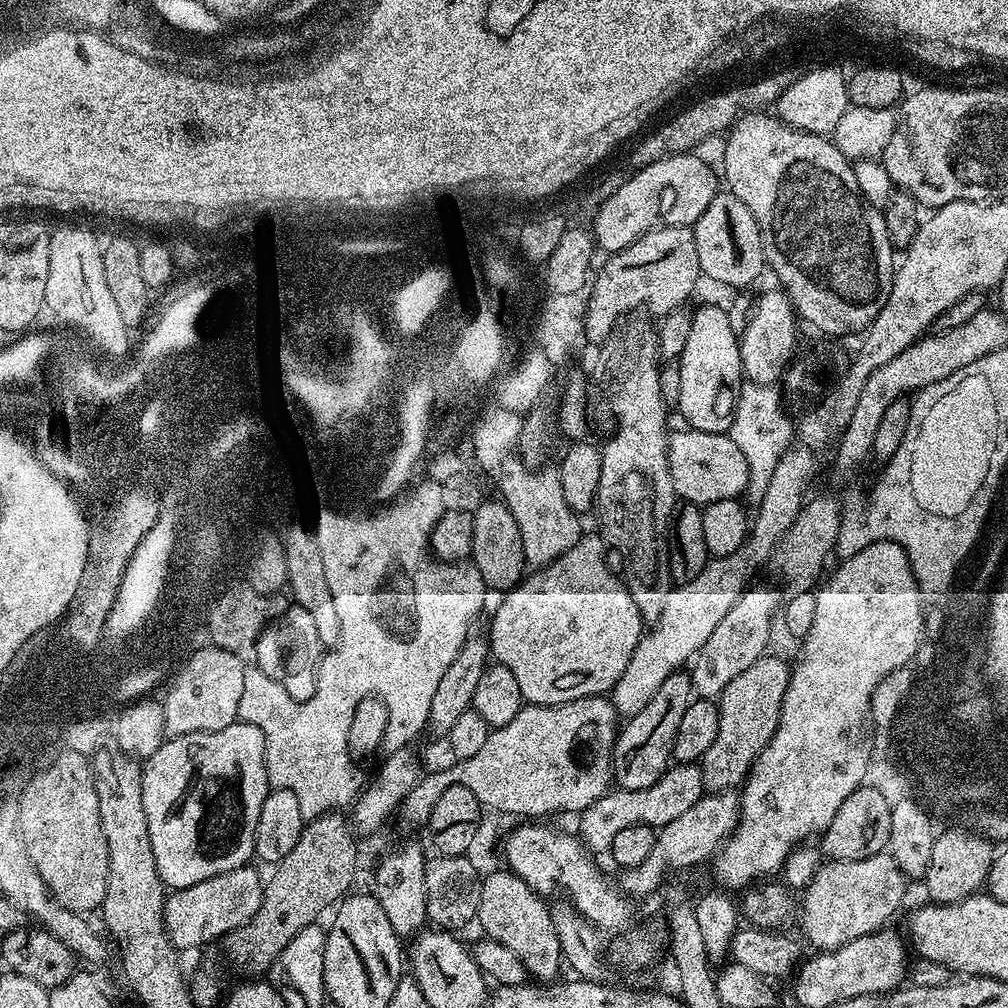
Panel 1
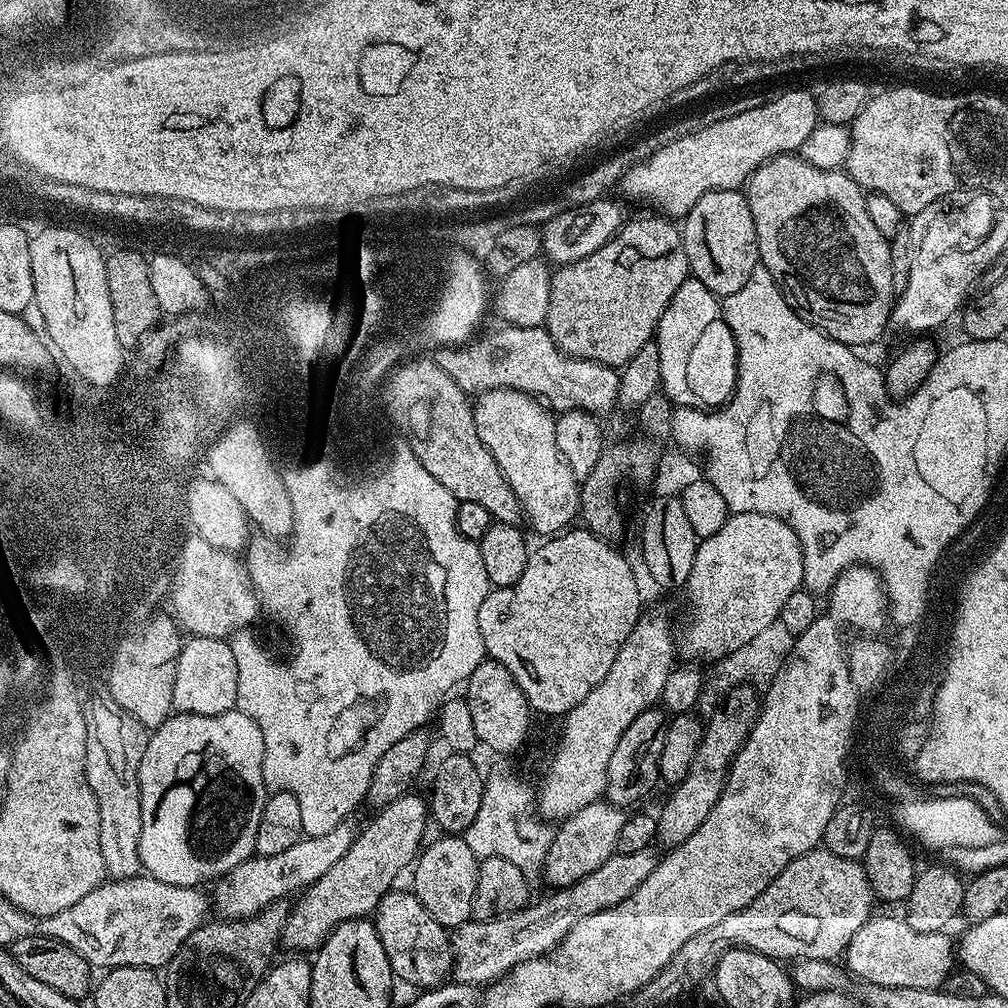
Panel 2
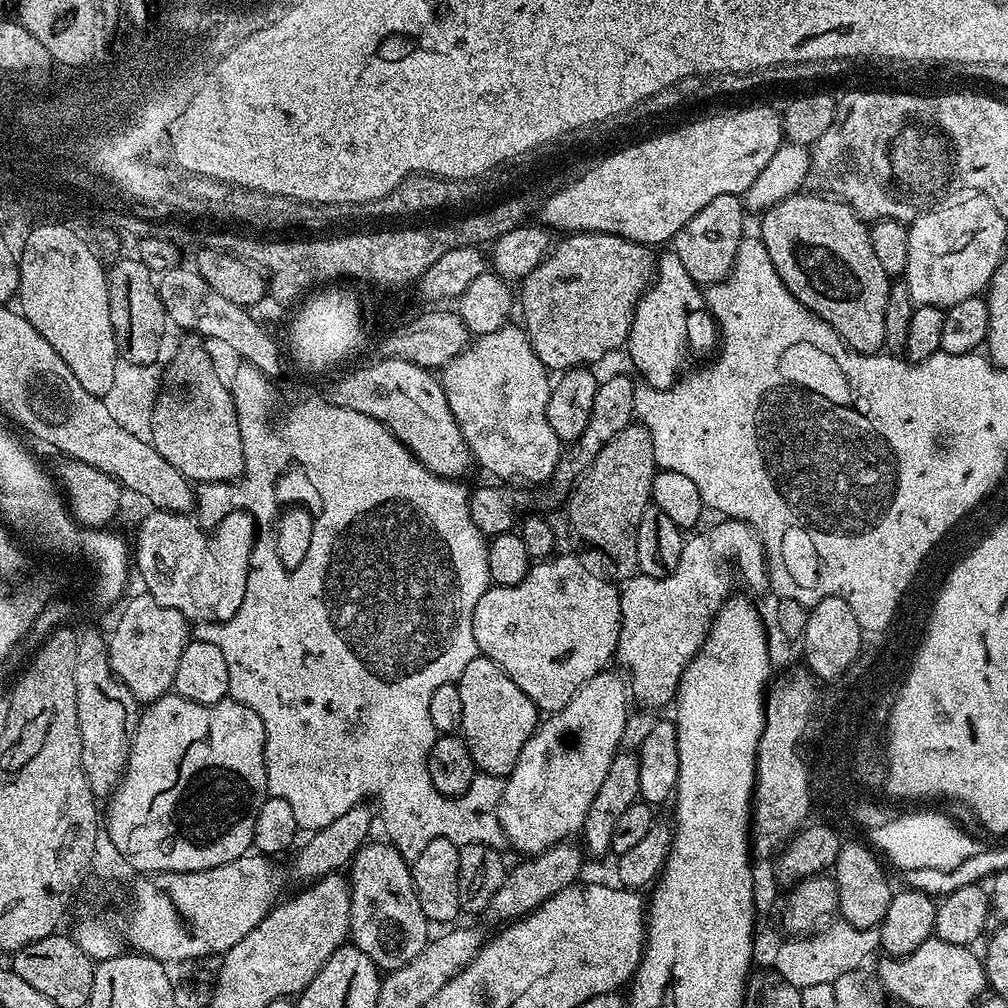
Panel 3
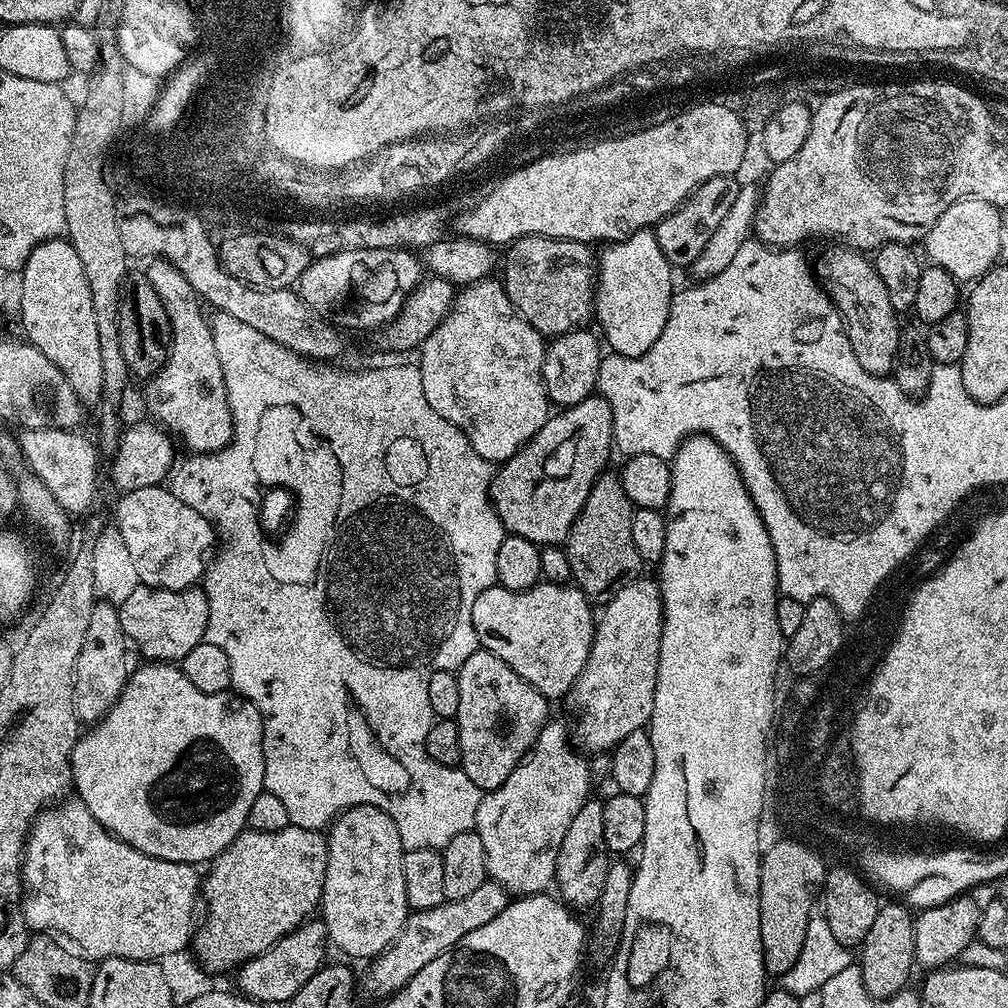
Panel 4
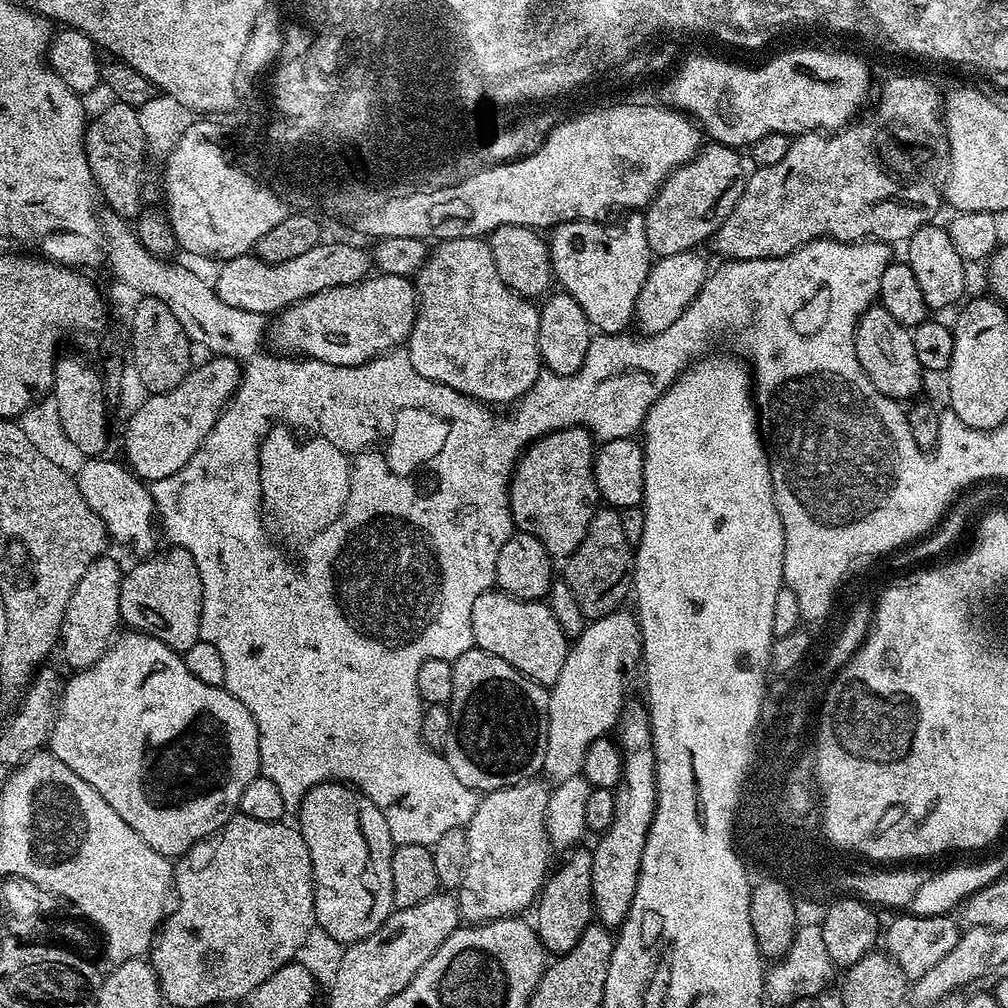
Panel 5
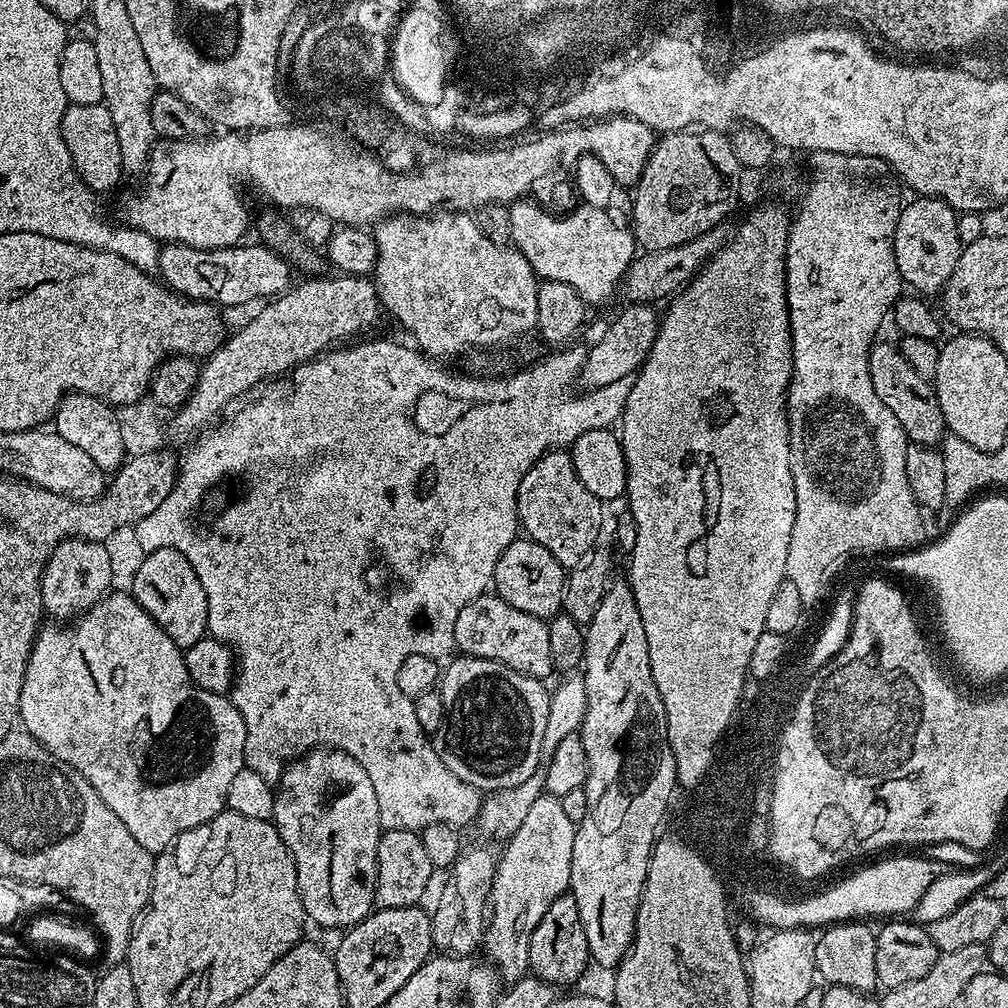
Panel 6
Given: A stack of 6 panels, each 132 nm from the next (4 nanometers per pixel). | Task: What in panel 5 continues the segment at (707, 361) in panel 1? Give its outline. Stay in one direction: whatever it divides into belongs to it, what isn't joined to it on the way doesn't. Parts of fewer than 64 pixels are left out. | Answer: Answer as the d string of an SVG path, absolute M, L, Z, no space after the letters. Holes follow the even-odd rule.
M575 220L558 224L551 229L548 240L548 255L552 257L554 280L563 291L569 292L582 306L586 318L593 329L600 334L620 334L627 324L631 325L636 313L638 294L642 294L642 284L654 263L654 253L648 249L646 234L639 223L629 228L603 228L605 225L590 220Z

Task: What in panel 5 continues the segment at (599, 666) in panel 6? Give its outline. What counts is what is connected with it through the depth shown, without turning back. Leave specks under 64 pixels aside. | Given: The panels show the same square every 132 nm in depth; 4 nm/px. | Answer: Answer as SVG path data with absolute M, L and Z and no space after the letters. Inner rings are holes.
M625 707L618 725L618 747L624 762L620 782L616 785L614 822L599 837L592 854L592 906L594 916L609 930L619 929L634 902L640 877L642 850L656 813L656 755L652 745L652 726L643 707Z

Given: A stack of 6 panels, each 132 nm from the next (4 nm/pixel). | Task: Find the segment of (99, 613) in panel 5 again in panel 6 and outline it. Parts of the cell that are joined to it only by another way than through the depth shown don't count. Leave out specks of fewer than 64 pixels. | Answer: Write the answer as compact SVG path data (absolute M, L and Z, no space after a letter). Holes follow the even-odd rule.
M69 538L60 541L50 554L42 574L42 602L49 617L57 616L60 622L71 621L108 595L113 587L112 556L108 547L107 543L99 540Z

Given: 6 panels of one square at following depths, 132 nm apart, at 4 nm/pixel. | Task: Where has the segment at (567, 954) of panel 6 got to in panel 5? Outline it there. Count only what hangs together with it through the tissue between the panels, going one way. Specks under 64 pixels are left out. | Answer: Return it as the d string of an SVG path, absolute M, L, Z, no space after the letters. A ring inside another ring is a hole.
M577 847L569 851L560 864L560 869L553 871L545 879L544 887L534 905L536 920L534 927L540 936L540 942L549 953L561 954L570 951L578 938L593 923L592 906L592 854L586 847Z

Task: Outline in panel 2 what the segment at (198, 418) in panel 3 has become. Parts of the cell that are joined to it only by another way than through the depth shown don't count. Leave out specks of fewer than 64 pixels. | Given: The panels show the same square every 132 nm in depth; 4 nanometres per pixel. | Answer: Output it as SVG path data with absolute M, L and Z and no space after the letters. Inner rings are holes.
M235 424L227 435L216 436L207 445L206 462L207 458L207 471L211 478L234 494L235 501L241 506L247 519L255 527L257 524L265 537L275 538L277 534L287 532L291 516L288 497L276 478L276 473L272 472L272 468L268 468L267 457L264 456L260 441L252 428L247 428L245 424Z

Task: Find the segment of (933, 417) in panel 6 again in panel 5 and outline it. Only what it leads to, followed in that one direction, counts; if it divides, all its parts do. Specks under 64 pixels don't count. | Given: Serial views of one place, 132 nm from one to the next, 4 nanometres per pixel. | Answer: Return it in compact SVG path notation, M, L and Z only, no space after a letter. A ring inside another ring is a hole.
M873 306L859 313L854 350L862 370L866 370L866 378L874 382L879 392L901 402L911 401L921 395L920 387L926 376L918 362L918 353L914 350L912 333L890 315L890 310Z

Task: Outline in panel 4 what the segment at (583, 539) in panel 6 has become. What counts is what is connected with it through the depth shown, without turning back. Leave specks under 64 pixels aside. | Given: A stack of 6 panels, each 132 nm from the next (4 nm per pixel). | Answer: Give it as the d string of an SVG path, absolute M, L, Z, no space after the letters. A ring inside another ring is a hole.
M590 395L574 406L560 408L557 413L557 416L556 413L549 415L542 430L538 430L530 442L495 469L488 491L494 510L504 524L505 533L521 536L541 546L560 546L567 541L582 506L586 506L586 498L590 498L594 482L609 467L608 455L614 452L614 414L604 396Z

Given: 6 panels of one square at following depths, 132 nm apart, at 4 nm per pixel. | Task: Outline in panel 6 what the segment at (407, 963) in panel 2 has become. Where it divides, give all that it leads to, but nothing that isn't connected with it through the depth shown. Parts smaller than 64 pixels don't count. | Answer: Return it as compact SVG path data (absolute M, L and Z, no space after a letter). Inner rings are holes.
M321 746L287 764L274 791L276 801L271 821L296 863L305 917L324 928L339 930L347 930L365 920L376 904L376 851L382 831L378 798L366 770L362 770L350 754Z

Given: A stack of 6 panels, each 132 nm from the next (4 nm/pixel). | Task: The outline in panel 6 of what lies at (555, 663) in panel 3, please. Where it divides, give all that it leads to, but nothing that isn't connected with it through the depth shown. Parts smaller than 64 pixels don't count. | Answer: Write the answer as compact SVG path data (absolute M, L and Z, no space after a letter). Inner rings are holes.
M485 594L462 606L458 622L454 622L454 638L456 648L463 655L502 662L510 666L510 670L518 670L533 676L535 680L544 680L548 675L553 675L547 623L534 614L526 614L526 610L518 610L518 606L510 606L510 602L501 596Z

